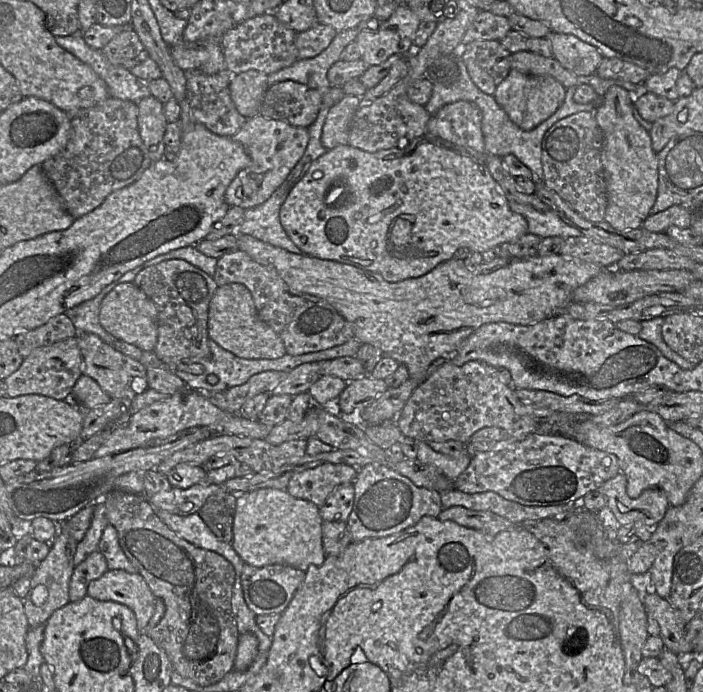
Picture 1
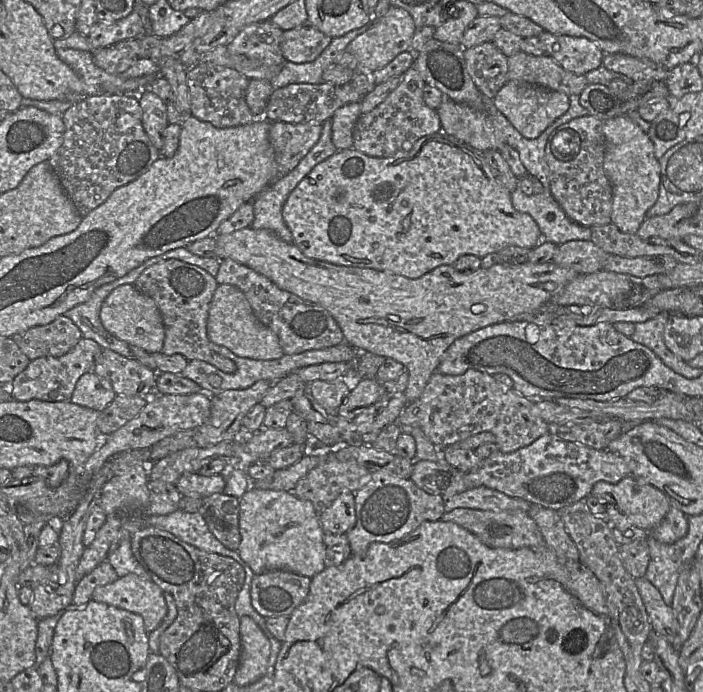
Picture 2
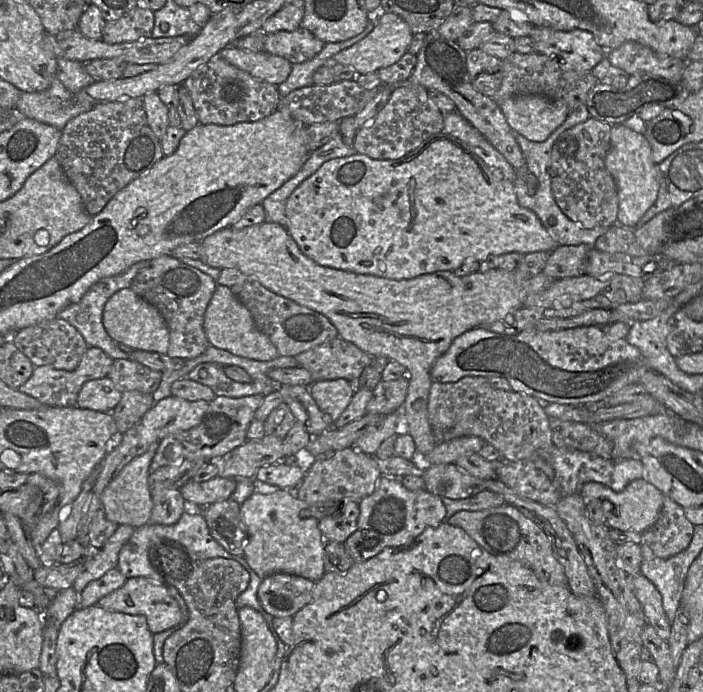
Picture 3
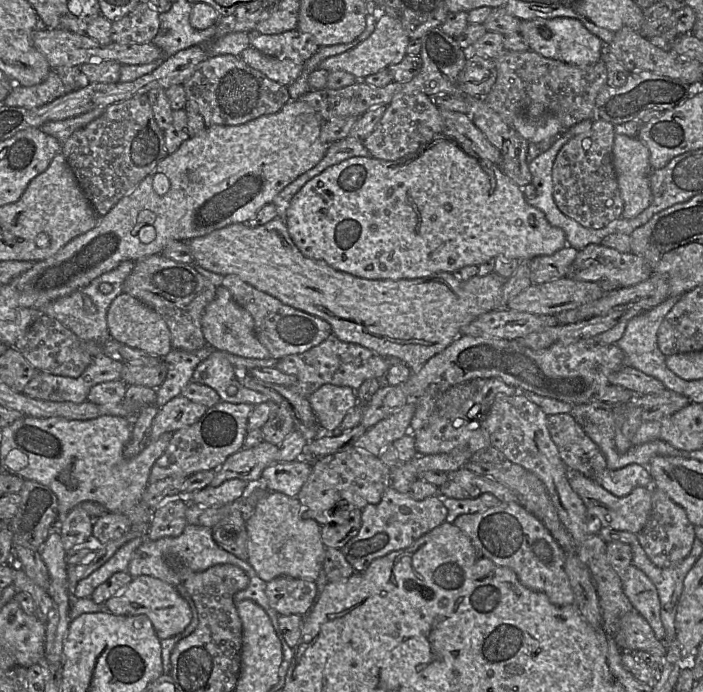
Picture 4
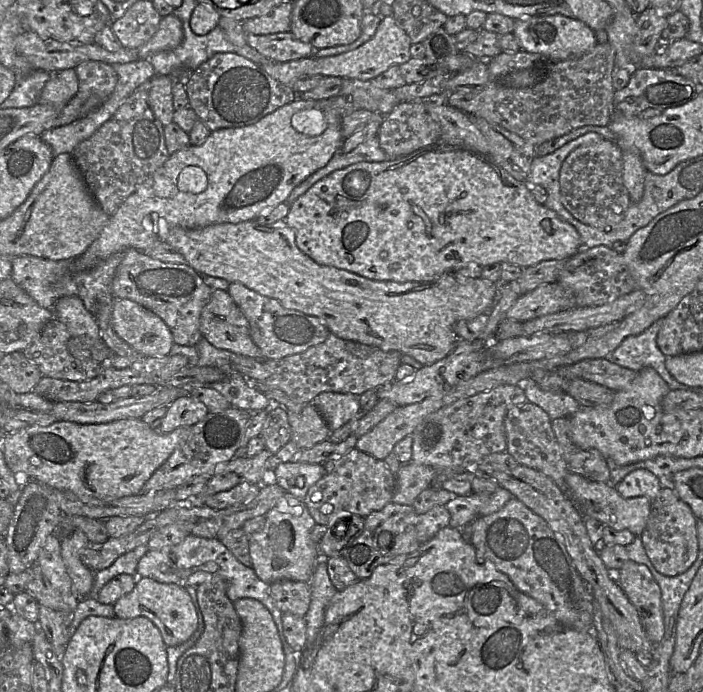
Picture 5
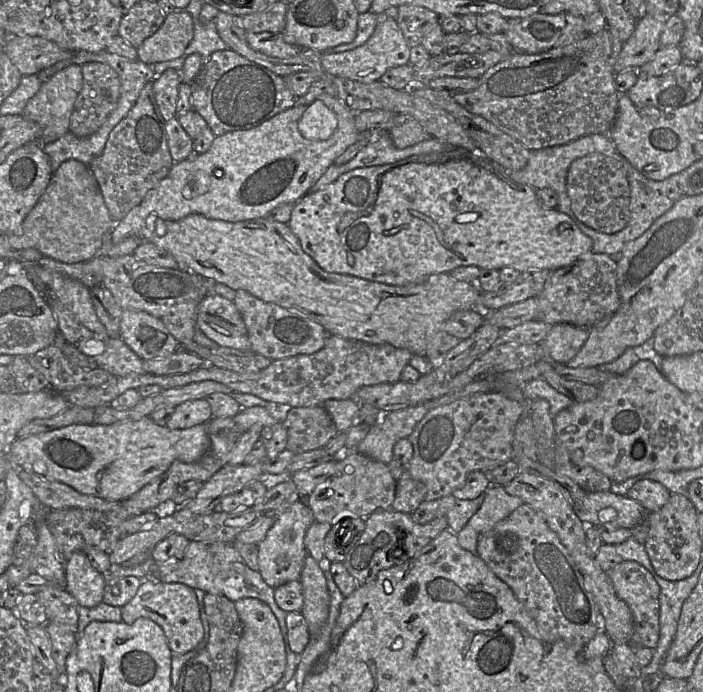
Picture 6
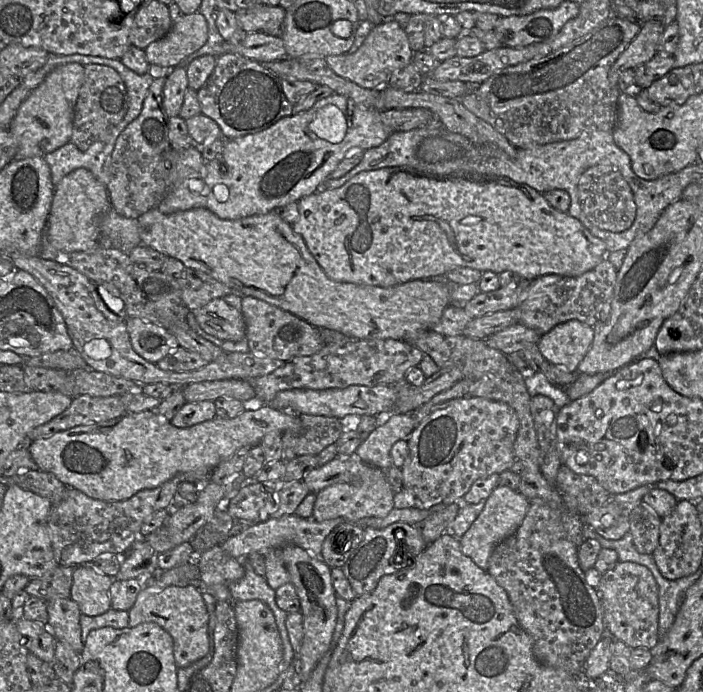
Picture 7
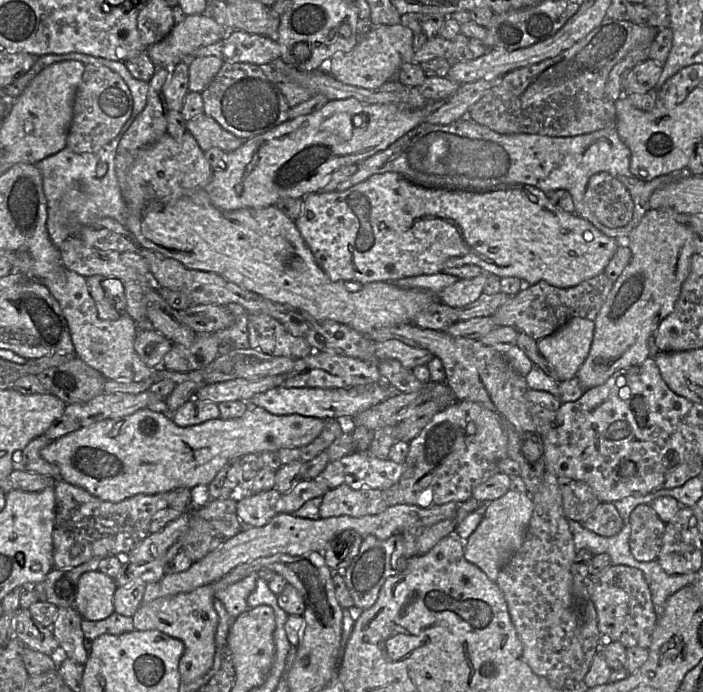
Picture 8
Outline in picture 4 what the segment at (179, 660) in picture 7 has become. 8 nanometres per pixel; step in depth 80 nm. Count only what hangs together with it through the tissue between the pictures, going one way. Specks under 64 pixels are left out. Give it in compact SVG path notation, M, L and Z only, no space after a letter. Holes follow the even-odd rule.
M149 575L134 577L124 590L109 598L104 605L115 615L146 615L160 640L182 633L192 620L190 605L181 597L175 586Z

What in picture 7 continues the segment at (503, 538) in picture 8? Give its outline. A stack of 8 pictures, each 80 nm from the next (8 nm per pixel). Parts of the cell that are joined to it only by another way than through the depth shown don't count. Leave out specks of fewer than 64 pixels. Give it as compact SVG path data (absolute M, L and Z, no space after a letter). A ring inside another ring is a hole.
M497 486L487 498L483 510L471 527L462 537L458 537L462 553L478 567L487 571L492 552L498 544L517 531L527 514L529 505L529 500L519 491L507 486Z

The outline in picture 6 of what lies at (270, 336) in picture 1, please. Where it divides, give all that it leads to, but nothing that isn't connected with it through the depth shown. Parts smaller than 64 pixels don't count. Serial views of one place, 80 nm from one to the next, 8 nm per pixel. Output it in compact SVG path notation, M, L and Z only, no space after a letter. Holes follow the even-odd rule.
M210 293L198 307L196 325L220 346L252 353L245 323L233 301Z

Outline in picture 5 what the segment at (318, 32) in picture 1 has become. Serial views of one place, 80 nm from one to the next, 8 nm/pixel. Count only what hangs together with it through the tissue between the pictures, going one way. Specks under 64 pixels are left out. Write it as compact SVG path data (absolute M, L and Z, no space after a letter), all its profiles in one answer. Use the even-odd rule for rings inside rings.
M290 31L266 35L248 33L246 41L263 56L276 62L308 58L315 50L310 43L297 39Z

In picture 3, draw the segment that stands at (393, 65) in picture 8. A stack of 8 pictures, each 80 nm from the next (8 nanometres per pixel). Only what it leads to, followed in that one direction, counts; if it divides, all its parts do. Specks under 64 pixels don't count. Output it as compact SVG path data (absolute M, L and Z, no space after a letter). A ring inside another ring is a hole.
M385 12L376 21L373 30L362 40L333 56L330 63L340 63L354 68L357 74L377 72L395 64L408 51L413 38L409 25L397 14ZM227 46L218 55L251 76L274 85L284 82L292 69L292 64L287 59L264 51Z

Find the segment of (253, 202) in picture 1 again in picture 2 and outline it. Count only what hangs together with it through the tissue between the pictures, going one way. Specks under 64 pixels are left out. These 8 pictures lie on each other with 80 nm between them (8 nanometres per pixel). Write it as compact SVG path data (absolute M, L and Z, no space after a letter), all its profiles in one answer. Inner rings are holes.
M271 122L269 141L273 147L278 178L291 172L319 141L321 124Z

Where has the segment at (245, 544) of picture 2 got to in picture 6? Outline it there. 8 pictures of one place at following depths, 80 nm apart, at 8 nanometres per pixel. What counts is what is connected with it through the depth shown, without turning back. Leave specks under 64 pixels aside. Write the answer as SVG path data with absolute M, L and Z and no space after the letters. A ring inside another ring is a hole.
M301 500L293 503L276 517L266 537L257 545L259 572L269 586L276 588L289 581L300 579L304 560L308 554L304 538L307 529L314 522L315 517L311 508Z

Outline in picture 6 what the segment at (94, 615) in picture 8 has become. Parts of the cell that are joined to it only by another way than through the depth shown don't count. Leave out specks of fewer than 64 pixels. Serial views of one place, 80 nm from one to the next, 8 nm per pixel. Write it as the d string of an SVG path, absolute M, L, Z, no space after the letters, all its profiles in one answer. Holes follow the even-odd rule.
M77 551L71 555L65 562L65 573L67 577L65 590L77 600L79 606L92 608L103 602L104 588L107 585L104 575L89 564L84 551Z

